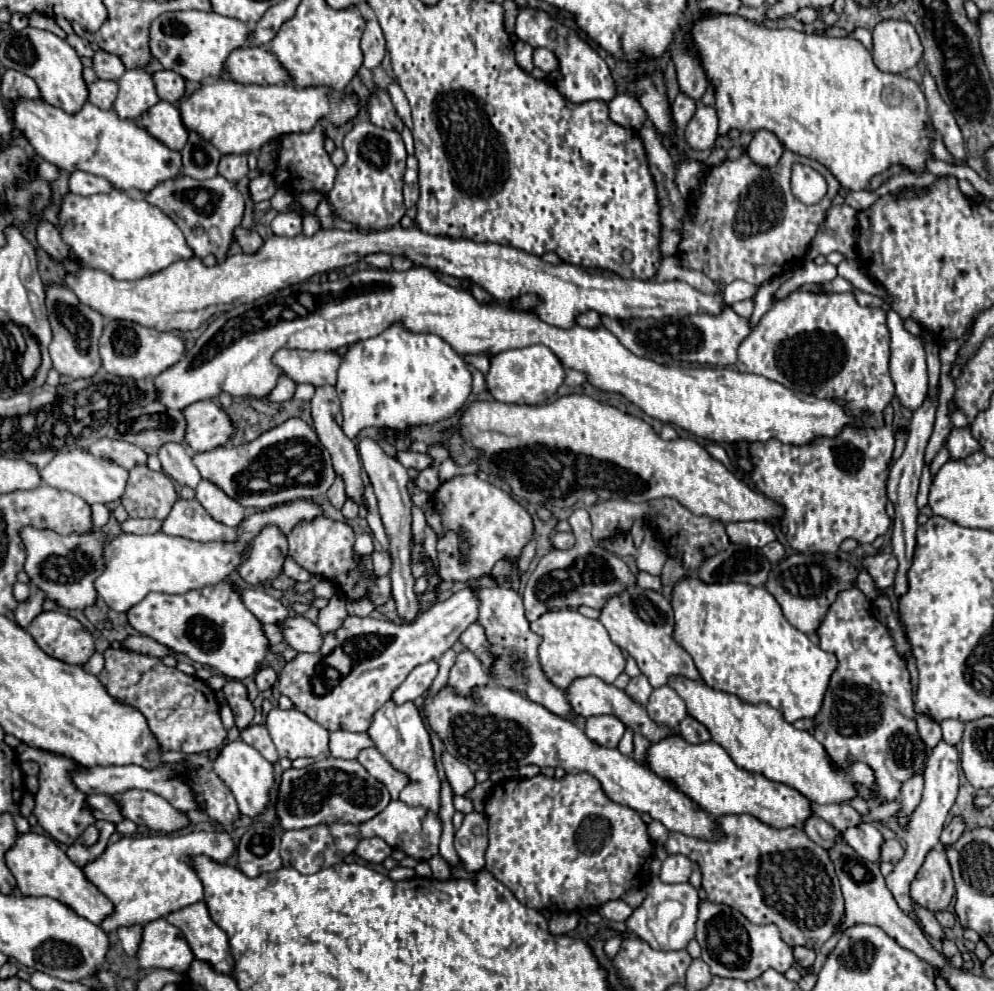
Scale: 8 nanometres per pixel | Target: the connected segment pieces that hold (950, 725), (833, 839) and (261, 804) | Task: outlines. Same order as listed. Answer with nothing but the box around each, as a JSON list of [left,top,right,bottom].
[[941,719,965,745],[805,815,841,851],[213,741,275,817]]

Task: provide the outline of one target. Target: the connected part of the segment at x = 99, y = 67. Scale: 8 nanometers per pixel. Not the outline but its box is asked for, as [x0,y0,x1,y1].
[93,51,125,81]

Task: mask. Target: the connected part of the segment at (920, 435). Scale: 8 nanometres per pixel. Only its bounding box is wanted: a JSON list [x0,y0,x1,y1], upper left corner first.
[887,399,937,597]

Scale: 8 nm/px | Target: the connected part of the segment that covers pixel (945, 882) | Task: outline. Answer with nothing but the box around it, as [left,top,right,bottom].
[911,849,955,913]

